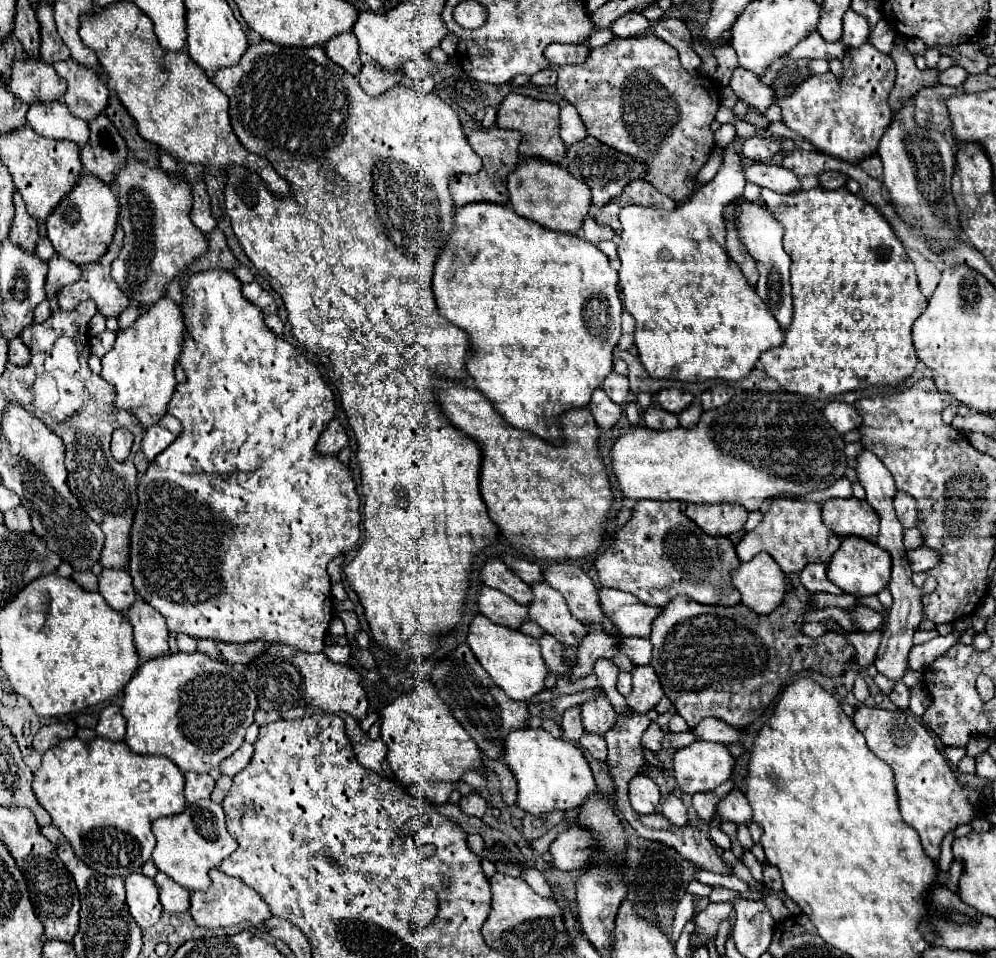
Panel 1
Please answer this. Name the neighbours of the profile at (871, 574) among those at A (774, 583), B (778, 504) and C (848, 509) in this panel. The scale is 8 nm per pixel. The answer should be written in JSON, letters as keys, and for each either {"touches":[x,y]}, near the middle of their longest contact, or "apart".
{"A":"apart","B":{"touches":[835,551]},"C":{"touches":[860,537]}}

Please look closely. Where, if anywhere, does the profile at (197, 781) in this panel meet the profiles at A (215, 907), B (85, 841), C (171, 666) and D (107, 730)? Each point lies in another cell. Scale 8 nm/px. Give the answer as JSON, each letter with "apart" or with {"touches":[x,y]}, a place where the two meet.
{"A":"apart","B":{"touches":[183,788]},"C":{"touches":[196,771]},"D":"apart"}

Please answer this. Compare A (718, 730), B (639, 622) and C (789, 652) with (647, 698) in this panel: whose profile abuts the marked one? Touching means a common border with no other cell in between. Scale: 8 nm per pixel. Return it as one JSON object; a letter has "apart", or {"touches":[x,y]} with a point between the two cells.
{"A":"apart","B":"apart","C":{"touches":[658,677]}}

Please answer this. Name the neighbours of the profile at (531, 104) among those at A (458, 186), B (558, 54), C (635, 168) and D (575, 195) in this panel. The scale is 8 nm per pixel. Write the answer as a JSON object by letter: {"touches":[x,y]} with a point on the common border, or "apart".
{"A":{"touches":[513,129]},"B":"apart","C":{"touches":[565,155]},"D":{"touches":[543,158]}}

